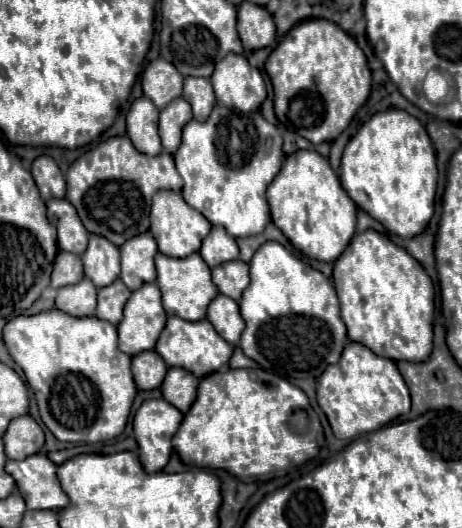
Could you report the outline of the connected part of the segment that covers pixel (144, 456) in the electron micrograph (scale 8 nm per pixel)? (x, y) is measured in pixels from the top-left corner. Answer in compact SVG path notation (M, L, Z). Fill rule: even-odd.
M163 398L145 400L133 418L133 432L139 446L139 462L145 472L161 472L171 454L171 438L183 414Z

